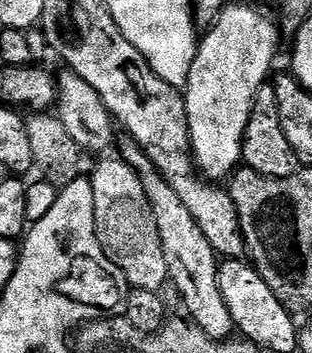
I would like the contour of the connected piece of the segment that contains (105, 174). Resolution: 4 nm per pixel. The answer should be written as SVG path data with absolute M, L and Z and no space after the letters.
M114 157L104 160L89 181L96 197L96 233L104 253L121 269L131 288L161 292L168 283L164 249L140 177L123 159Z

